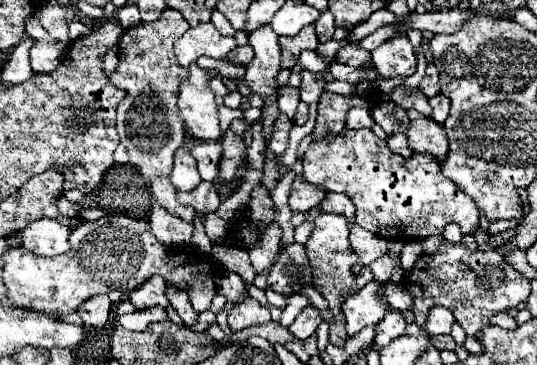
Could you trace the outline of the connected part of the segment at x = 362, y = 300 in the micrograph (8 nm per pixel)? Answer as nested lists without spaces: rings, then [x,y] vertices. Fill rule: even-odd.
[[[372,280],[362,288],[362,292],[350,296],[342,304],[342,314],[346,318],[346,330],[350,336],[358,334],[364,326],[376,326],[378,320],[390,310],[384,300],[384,286],[386,282]]]

